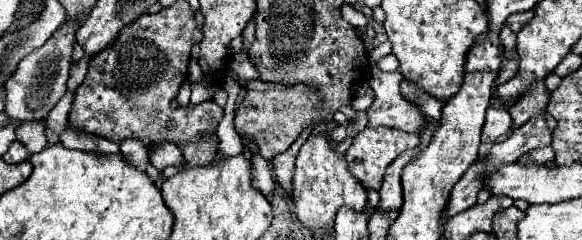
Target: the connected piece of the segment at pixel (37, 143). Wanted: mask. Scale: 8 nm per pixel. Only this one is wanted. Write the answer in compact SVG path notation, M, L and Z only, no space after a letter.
M26 121L16 129L16 139L26 145L30 153L40 153L46 147L44 125L38 121Z

